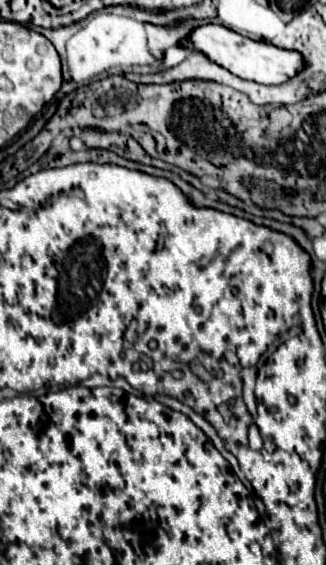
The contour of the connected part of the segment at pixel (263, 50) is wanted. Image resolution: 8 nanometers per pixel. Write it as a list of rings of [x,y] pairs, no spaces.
[[[205,23],[205,25],[193,27],[189,37],[185,39],[185,43],[191,45],[195,51],[203,53],[211,63],[231,71],[233,75],[255,81],[255,83],[263,83],[263,85],[279,85],[303,69],[303,61],[301,61],[299,53],[277,49],[265,41],[247,39],[247,37],[243,37],[223,25],[215,25],[215,23]]]

